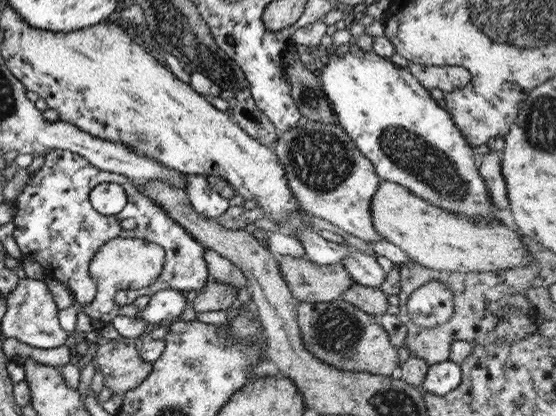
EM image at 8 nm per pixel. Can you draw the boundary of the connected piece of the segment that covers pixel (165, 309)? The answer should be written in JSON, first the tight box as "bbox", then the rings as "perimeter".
{"bbox":[135,289,185,325],"perimeter":[[[163,289],[155,292],[147,305],[137,312],[135,318],[159,325],[176,319],[185,309],[185,292]]]}

